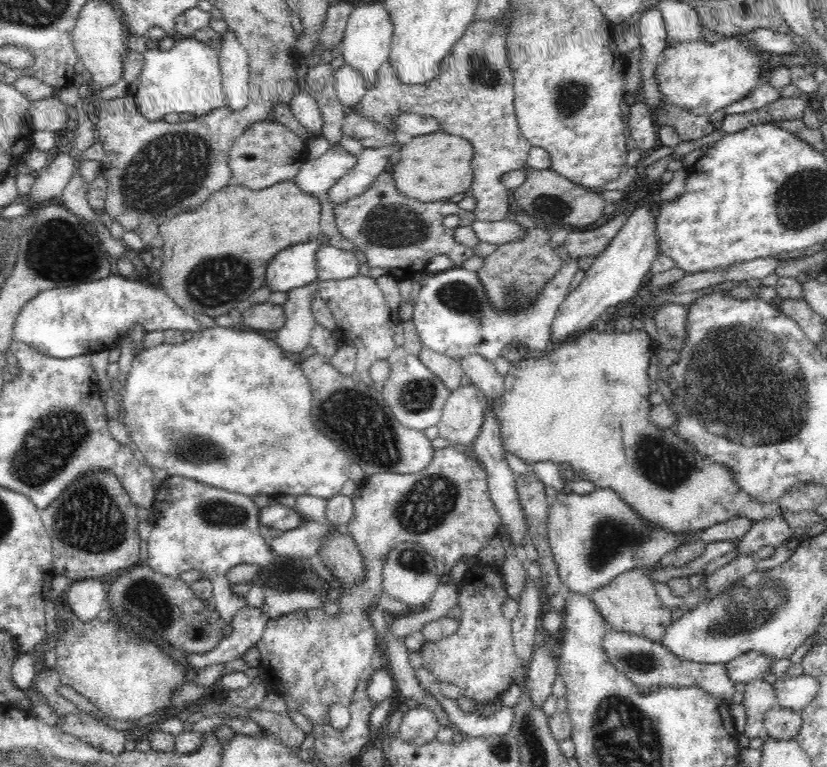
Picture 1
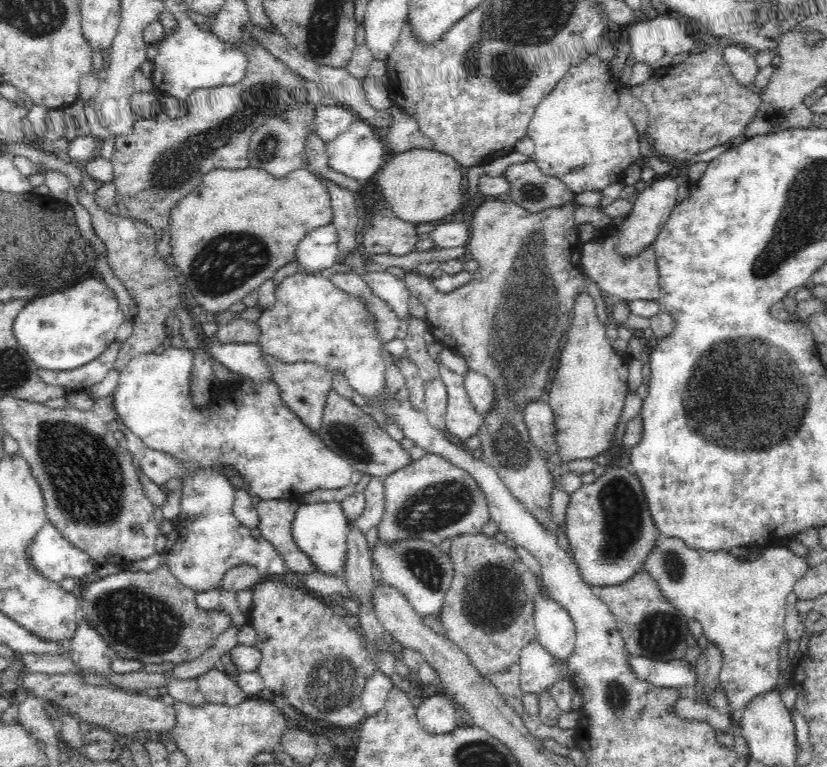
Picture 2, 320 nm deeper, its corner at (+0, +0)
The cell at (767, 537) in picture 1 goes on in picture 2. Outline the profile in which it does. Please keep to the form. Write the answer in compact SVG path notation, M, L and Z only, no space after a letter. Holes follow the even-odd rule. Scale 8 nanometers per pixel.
M660 534L652 550L646 555L642 568L657 582L668 602L685 618L698 621L703 627L707 642L716 645L722 652L723 663L719 681L728 697L729 706L736 715L740 714L754 696L768 692L778 684L781 672L778 654L780 644L786 638L786 596L793 591L795 582L809 568L805 557L794 555L787 546L765 547L762 554L755 557L751 556L749 560L740 562L738 557L724 550L694 550L682 539Z

